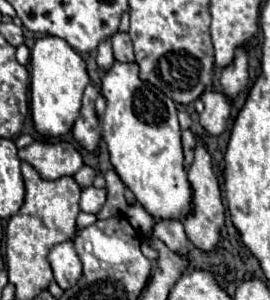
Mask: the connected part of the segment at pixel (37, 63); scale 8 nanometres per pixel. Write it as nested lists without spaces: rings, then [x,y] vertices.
[[[47,35],[35,41],[35,47],[31,49],[31,115],[35,129],[43,139],[63,137],[73,129],[87,83],[89,75],[85,61],[65,39]]]

